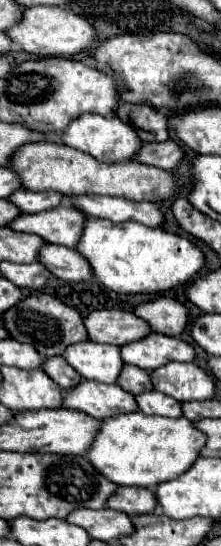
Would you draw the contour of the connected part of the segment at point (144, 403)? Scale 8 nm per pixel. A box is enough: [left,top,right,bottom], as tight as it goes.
[134,391,182,417]

